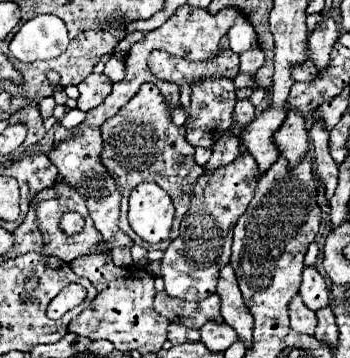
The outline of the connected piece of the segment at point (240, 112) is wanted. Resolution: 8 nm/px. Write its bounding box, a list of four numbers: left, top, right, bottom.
[235,100,255,126]

